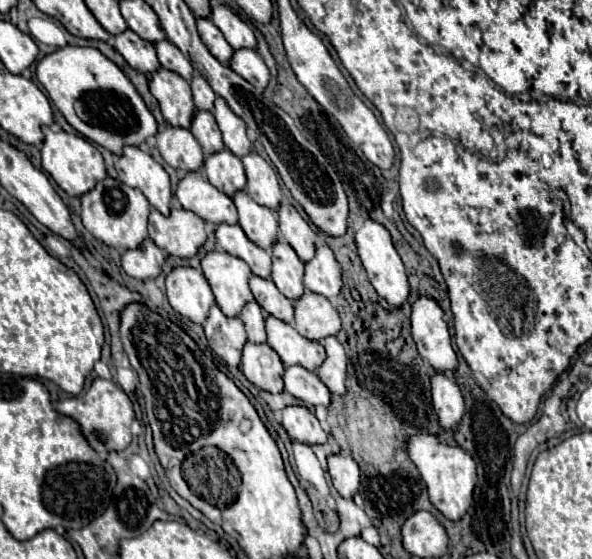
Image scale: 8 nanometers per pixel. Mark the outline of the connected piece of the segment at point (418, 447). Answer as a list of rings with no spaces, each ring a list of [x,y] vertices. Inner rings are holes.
[[[433,434],[409,436],[405,444],[407,444],[409,458],[415,462],[421,478],[427,484],[431,504],[437,510],[441,510],[445,518],[459,520],[471,506],[473,488],[477,484],[477,462],[473,460],[473,456],[465,448],[457,444],[445,444],[439,436]]]

